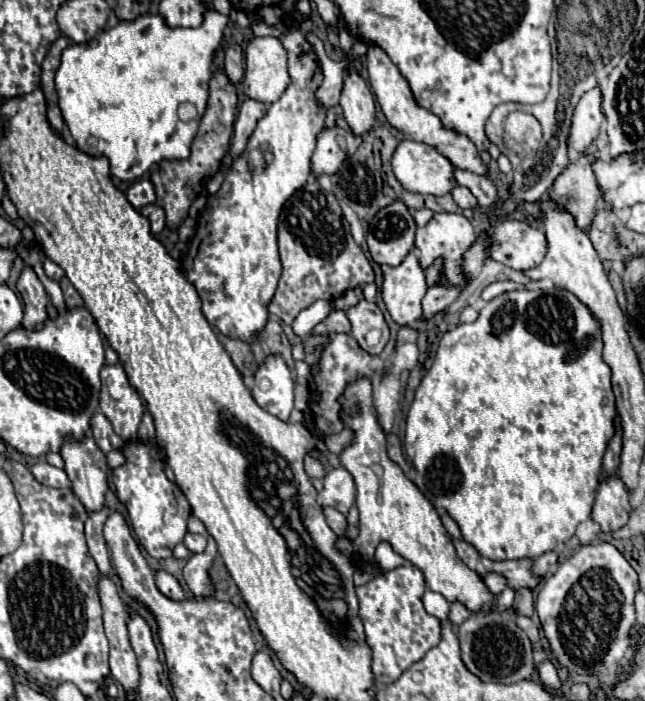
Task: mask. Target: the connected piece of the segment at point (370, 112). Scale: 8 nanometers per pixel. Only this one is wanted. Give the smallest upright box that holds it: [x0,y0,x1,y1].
[340,72,378,138]

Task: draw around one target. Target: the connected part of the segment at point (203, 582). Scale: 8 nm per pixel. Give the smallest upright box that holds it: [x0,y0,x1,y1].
[184,538,216,598]

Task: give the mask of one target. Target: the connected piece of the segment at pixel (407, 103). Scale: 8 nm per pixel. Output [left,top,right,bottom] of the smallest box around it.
[366,46,488,176]

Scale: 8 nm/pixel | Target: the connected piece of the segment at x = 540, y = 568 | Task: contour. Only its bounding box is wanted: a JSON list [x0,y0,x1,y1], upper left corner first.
[534,550,560,576]

